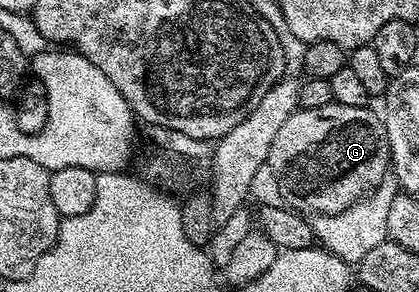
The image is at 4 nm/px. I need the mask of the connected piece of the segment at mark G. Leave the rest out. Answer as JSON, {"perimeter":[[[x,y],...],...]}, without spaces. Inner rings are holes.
{"perimeter":[[[332,102],[316,109],[304,107],[291,113],[273,138],[268,160],[272,173],[276,173],[276,181],[280,181],[280,193],[285,206],[299,213],[331,215],[348,209],[359,199],[377,191],[391,170],[390,146],[381,114],[377,110],[370,110],[369,106],[353,107]]]}

